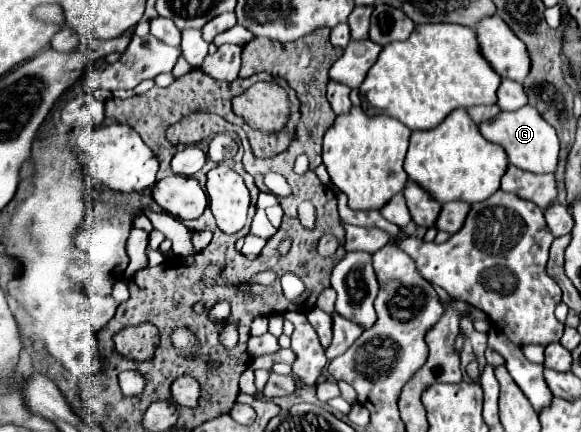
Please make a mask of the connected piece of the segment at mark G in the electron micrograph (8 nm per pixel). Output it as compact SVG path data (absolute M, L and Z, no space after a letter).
M526 104L516 112L500 112L496 118L482 122L480 132L486 140L500 144L506 150L510 164L514 164L522 170L528 170L528 172L536 172L536 174L556 172L558 152L560 152L560 142L558 142L556 130L532 106Z

